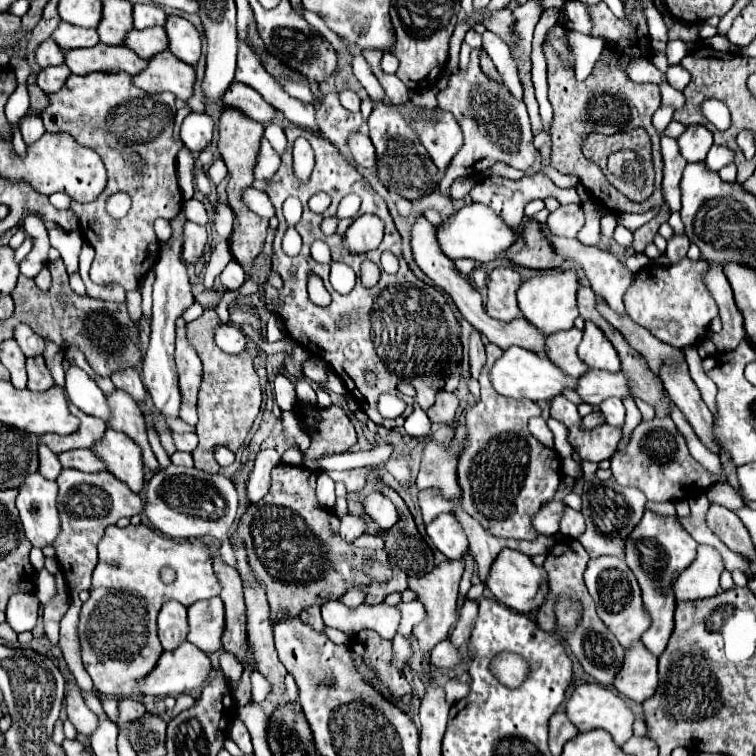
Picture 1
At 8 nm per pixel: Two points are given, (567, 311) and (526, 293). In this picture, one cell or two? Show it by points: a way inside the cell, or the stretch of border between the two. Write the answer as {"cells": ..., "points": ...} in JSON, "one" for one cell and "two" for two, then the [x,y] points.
{"cells":"one","points":[[549,298]]}

